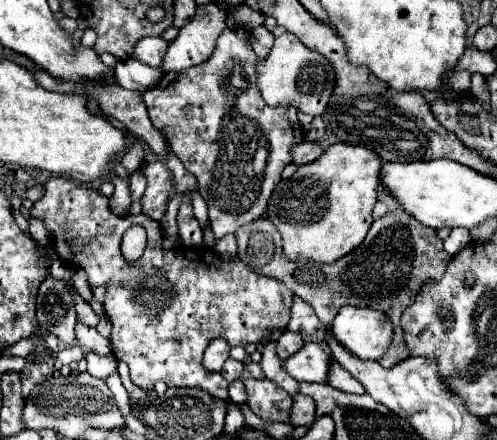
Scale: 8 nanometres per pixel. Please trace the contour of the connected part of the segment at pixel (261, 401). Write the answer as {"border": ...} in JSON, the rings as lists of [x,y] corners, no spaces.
{"border":[[[247,378],[243,384],[247,390],[247,406],[255,412],[255,416],[267,422],[289,422],[293,398],[283,388],[267,378]]]}

